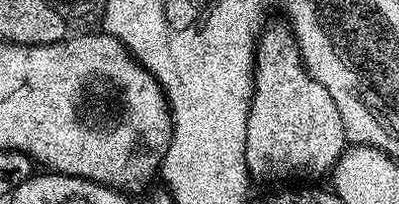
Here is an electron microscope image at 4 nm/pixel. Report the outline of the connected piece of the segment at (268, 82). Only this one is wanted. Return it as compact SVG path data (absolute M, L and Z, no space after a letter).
M287 22L270 23L261 30L256 40L256 76L252 86L252 104L250 105L250 113L246 121L246 165L248 166L248 174L253 180L304 179L300 181L316 181L319 175L327 176L331 172L336 162L340 159L340 154L346 149L342 117L338 117L338 105L334 105L334 97L330 97L330 93L326 93L326 89L322 89L322 85L318 81L314 81L312 74L304 70L304 62L296 44L296 37L292 34L291 26Z

